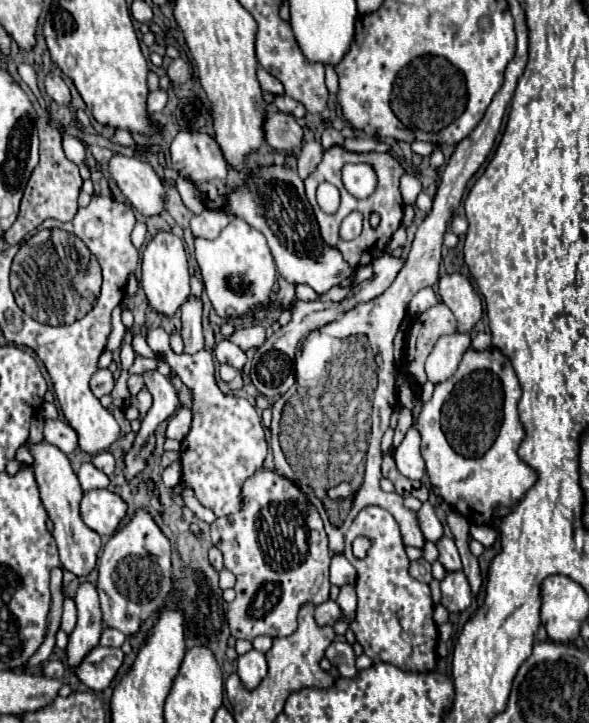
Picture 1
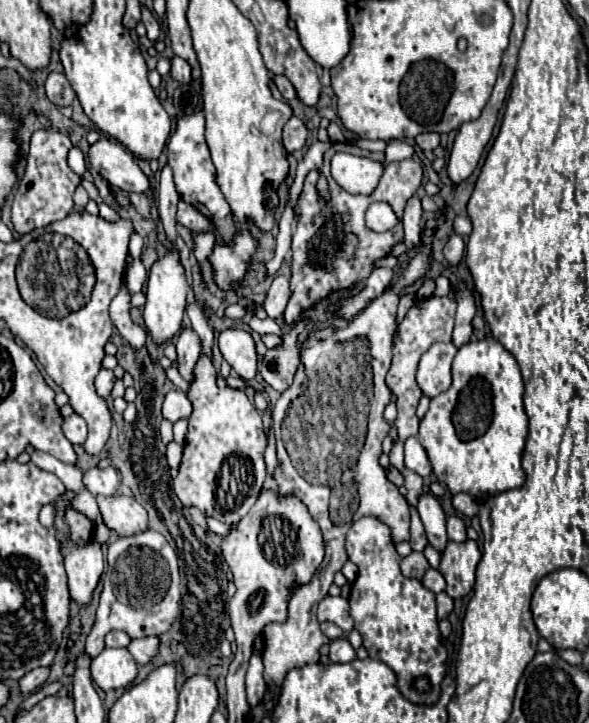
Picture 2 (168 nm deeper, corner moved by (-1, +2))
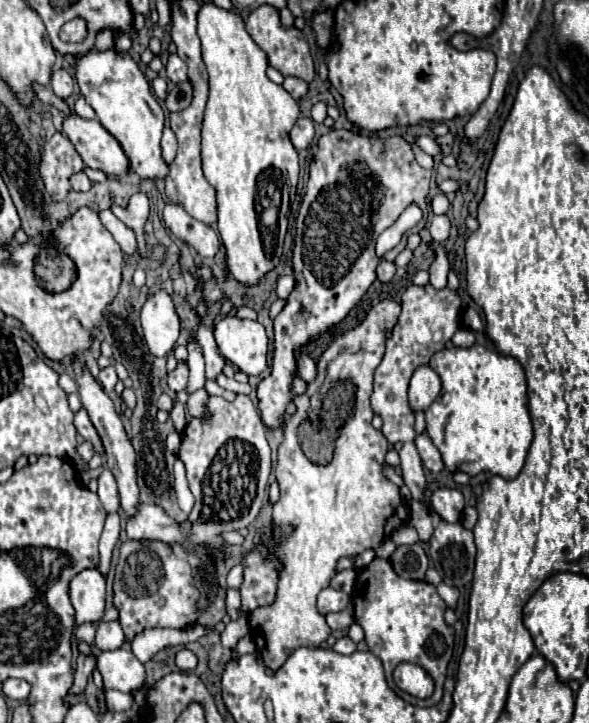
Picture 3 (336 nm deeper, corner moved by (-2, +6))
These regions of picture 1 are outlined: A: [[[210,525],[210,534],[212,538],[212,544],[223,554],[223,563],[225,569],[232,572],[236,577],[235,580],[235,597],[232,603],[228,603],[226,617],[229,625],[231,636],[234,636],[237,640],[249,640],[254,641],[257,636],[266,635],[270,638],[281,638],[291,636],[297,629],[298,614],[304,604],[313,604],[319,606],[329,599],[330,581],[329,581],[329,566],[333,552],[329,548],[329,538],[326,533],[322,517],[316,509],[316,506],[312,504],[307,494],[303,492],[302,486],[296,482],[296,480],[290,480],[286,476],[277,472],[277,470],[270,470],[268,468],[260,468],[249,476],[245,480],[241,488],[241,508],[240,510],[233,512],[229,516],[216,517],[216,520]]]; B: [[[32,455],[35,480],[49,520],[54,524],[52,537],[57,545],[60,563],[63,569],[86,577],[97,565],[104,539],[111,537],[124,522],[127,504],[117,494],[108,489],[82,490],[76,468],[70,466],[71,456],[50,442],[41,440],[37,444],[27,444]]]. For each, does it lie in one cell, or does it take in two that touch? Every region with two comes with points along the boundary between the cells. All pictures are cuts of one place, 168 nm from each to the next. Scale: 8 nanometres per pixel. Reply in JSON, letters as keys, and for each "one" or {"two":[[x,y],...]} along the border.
{"A":"one","B":{"two":[[85,491],[78,504],[80,517],[89,528],[104,538]]}}

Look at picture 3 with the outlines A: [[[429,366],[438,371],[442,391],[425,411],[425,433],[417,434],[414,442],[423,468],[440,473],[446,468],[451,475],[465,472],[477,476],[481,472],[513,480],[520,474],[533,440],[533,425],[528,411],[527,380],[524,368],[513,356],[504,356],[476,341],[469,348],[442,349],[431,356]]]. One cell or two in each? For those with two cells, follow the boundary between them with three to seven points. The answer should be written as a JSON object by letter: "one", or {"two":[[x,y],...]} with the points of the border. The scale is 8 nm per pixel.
{"A":{"two":[[424,433],[439,452],[441,462],[445,467]]}}

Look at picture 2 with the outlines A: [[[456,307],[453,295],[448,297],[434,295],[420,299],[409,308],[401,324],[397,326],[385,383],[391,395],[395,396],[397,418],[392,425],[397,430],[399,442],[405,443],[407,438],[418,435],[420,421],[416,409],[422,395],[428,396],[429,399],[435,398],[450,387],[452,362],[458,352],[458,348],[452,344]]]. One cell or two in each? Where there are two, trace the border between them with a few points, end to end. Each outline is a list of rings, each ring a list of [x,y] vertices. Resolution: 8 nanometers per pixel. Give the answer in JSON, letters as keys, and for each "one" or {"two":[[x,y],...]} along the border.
{"A":{"two":[[451,342],[433,343],[420,356],[415,381],[422,394]]}}

